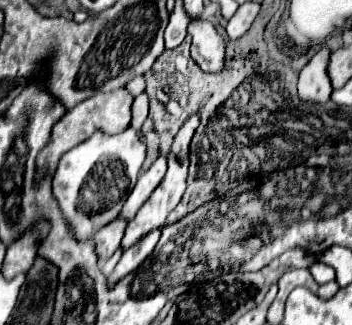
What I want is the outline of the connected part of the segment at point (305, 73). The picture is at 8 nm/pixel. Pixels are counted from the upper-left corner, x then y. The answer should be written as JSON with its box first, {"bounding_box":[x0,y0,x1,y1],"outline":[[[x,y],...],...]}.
{"bounding_box":[298,47,332,103],"outline":[[[322,47],[300,71],[298,93],[302,101],[306,99],[306,101],[324,103],[330,99],[332,85],[328,77],[328,57],[330,57],[330,49]]]}

